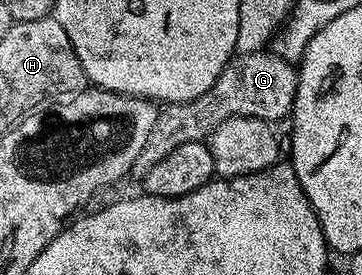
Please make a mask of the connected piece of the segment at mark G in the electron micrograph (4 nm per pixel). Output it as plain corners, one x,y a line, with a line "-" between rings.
274,52
241,54
232,58
209,92
191,102
168,105
160,113
157,124
153,124
153,132
149,132
149,140
145,140
145,148
141,148
133,164
131,174
142,180
145,172
149,172
157,160
165,160
173,148
210,139
215,127
230,118
261,118
272,124
278,123
278,118
286,119
291,112
299,79
296,67
287,62
290,61
286,57

